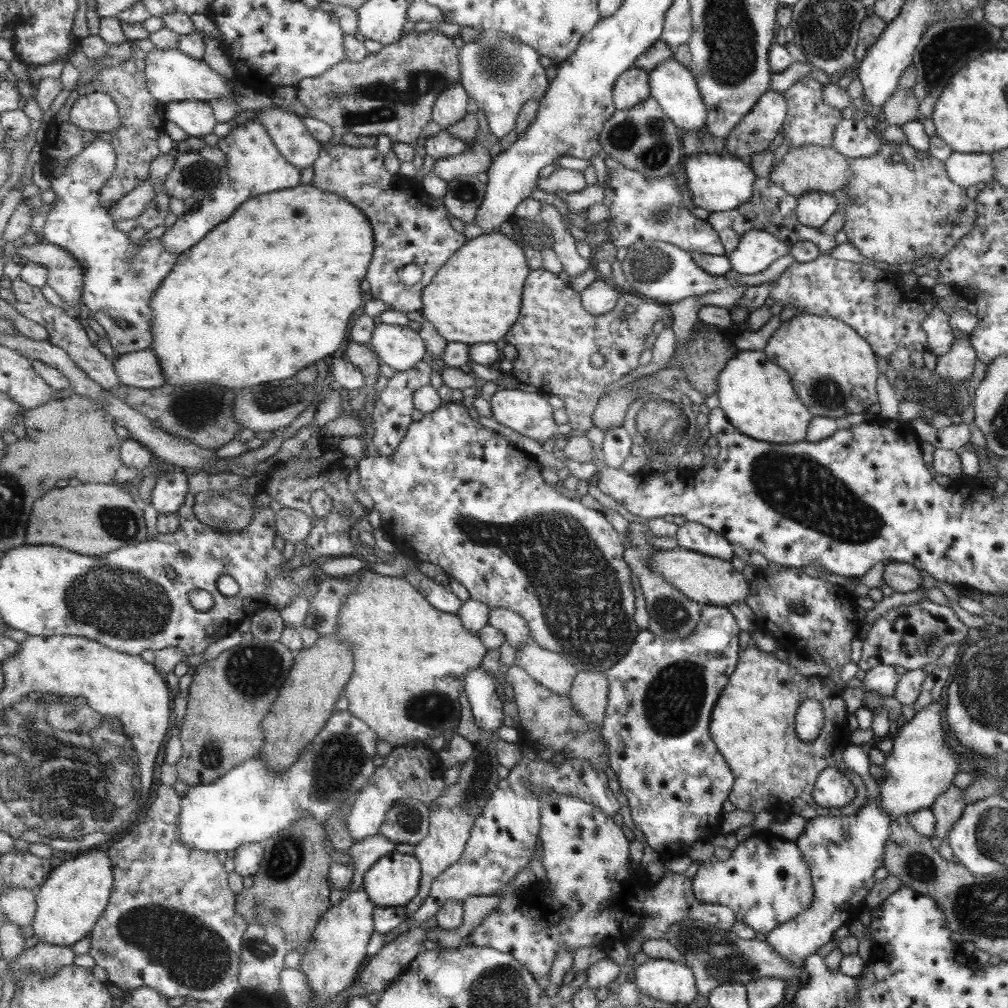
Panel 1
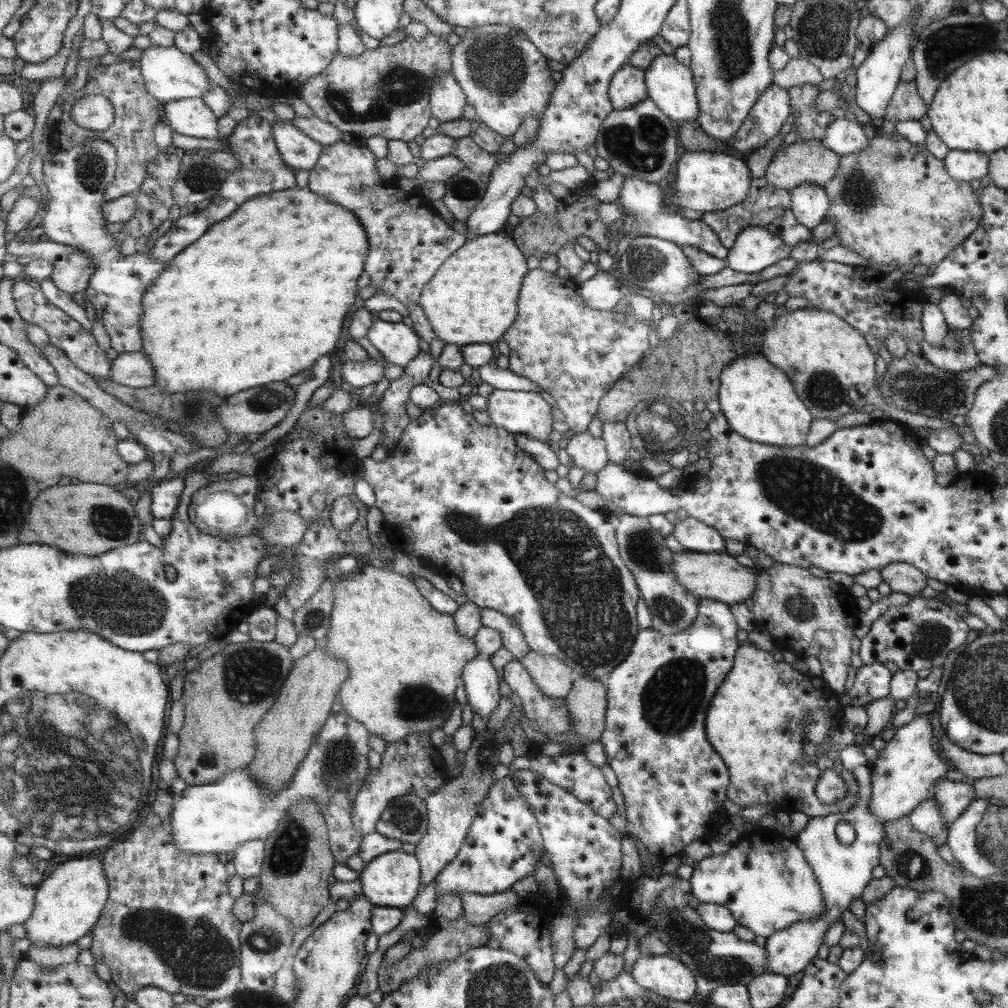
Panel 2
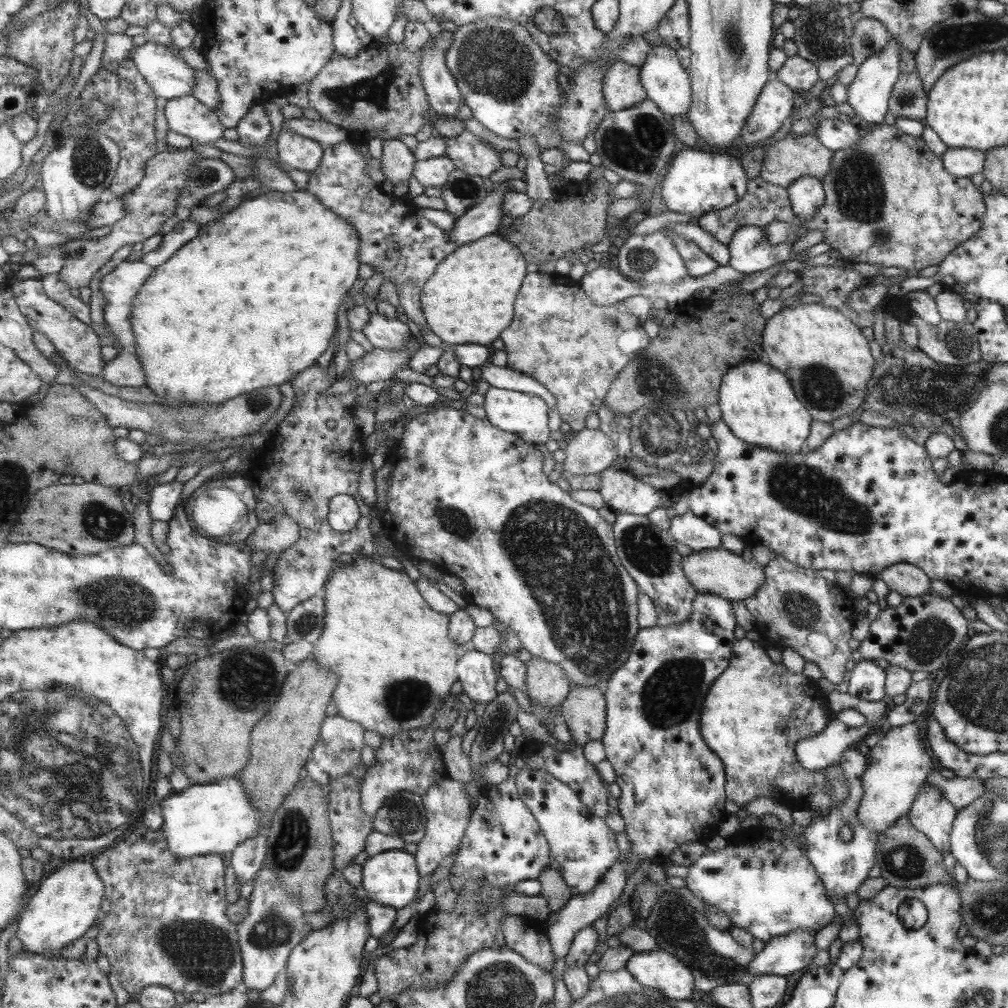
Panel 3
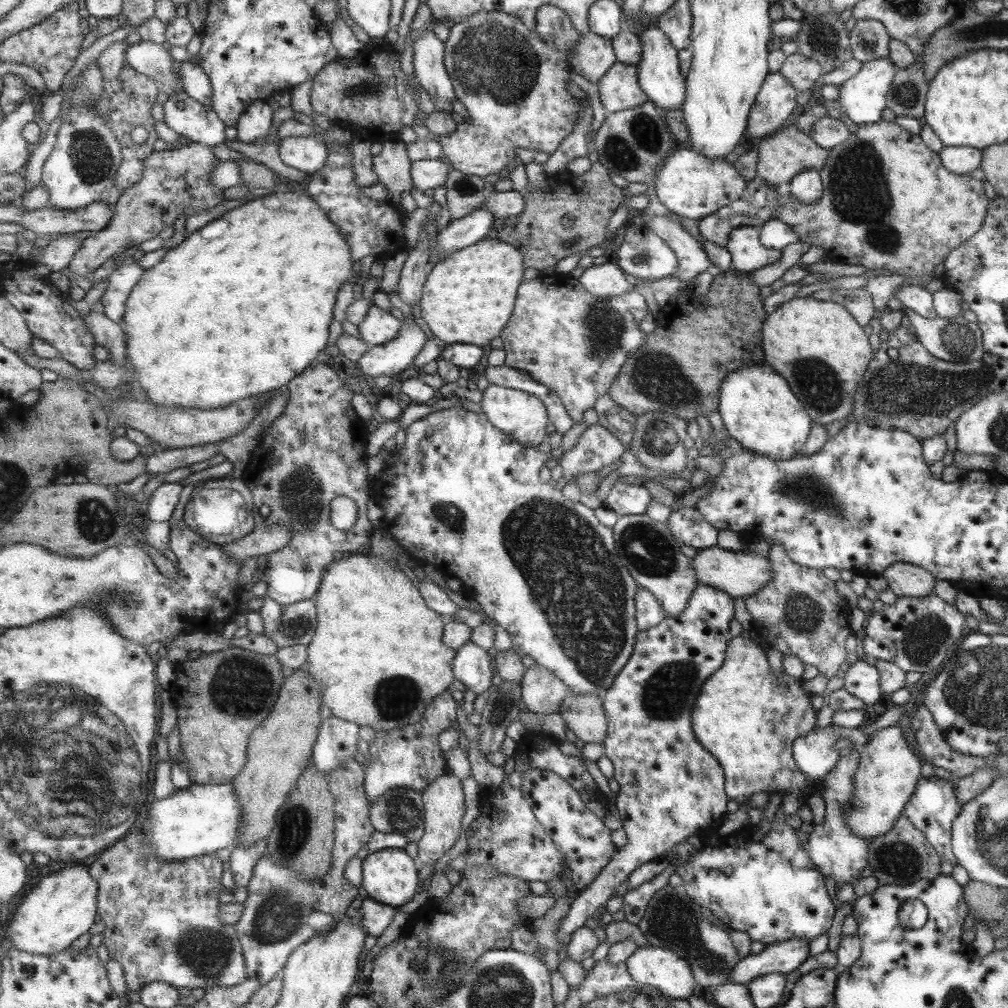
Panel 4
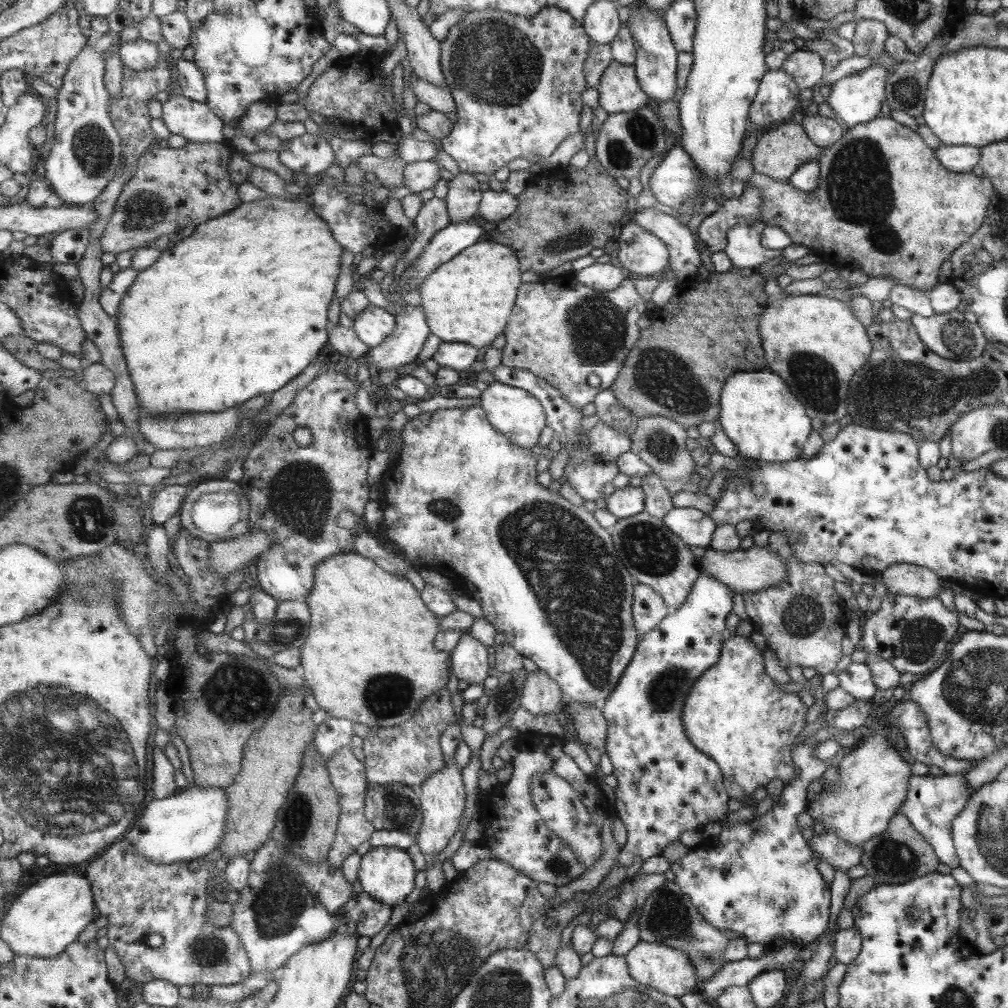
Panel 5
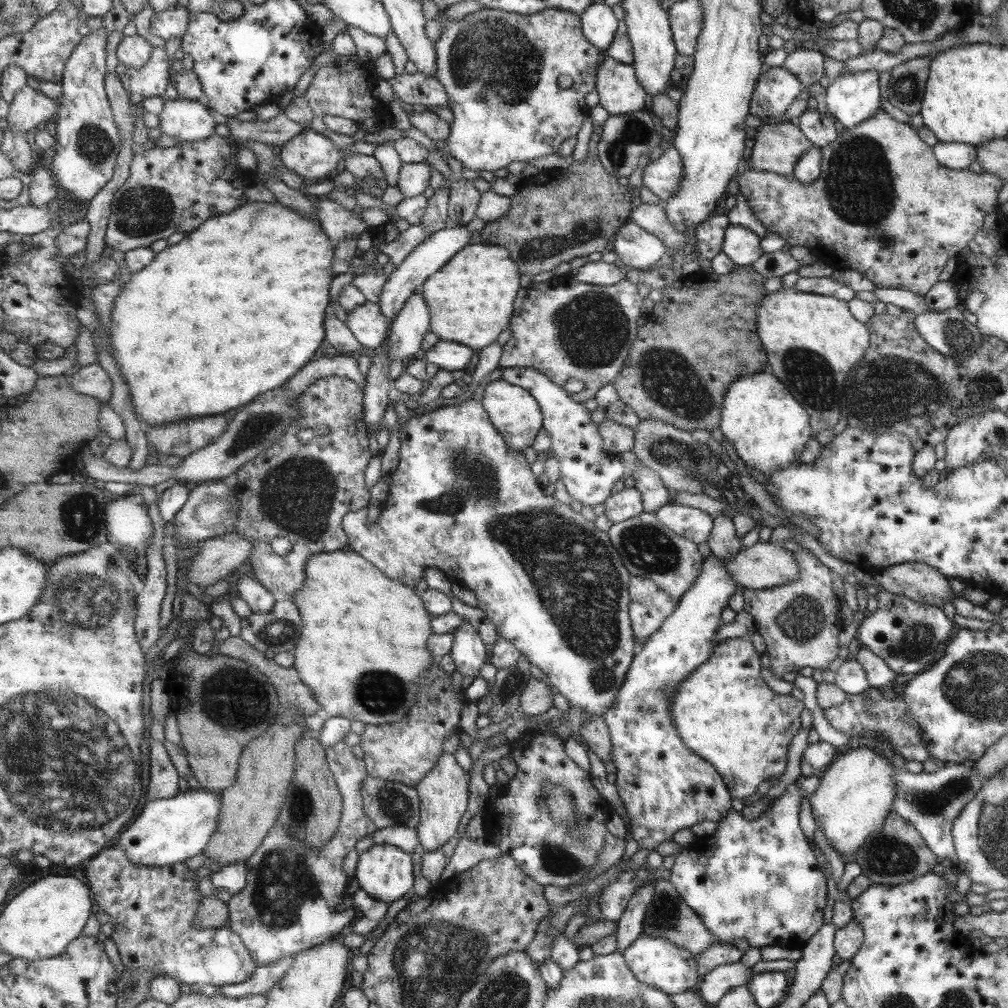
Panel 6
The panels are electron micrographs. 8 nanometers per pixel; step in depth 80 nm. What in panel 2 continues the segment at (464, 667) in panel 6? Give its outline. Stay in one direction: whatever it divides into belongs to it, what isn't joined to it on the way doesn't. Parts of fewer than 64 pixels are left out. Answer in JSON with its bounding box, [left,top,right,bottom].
[462,654,502,720]

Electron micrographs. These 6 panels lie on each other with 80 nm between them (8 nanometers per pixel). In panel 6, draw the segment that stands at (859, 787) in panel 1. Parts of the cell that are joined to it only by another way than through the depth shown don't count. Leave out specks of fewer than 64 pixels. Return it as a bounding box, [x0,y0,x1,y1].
[669,636,804,798]

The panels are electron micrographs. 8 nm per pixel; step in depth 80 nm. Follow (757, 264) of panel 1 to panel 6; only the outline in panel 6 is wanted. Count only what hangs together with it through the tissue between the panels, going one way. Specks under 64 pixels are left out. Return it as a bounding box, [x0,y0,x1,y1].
[720,224,763,266]

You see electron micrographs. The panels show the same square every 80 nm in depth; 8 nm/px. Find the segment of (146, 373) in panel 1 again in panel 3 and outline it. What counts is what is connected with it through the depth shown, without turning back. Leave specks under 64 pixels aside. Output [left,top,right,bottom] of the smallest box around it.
[102,350,146,387]

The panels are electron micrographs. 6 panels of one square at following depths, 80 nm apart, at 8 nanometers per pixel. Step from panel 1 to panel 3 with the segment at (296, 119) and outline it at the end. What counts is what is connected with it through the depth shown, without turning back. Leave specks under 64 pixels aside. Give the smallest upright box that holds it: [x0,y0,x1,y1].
[278,128,324,173]

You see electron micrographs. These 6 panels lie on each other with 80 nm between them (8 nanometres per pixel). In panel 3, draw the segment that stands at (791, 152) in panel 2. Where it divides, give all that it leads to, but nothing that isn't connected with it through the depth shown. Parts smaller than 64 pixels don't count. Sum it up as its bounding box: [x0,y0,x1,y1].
[759,134,833,189]

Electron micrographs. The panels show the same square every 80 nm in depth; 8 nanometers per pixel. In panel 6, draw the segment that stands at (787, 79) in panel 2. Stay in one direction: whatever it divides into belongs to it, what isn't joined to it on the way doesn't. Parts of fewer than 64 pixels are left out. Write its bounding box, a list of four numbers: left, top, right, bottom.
[782,46,824,86]

